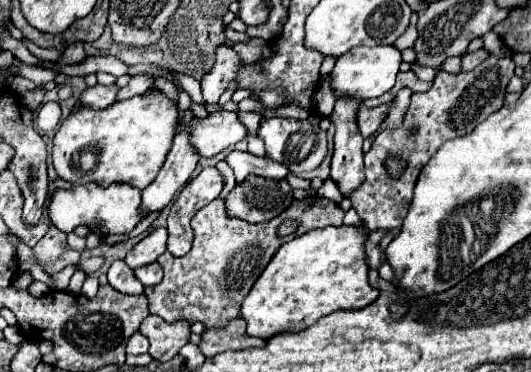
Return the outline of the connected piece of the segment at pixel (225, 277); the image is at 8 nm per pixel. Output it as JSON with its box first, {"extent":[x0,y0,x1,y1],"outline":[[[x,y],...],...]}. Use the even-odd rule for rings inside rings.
{"extent":[144,197,344,327],"outline":[[[304,197],[304,199],[294,199],[294,205],[282,211],[278,217],[266,223],[252,225],[242,219],[228,217],[224,209],[224,201],[214,199],[192,217],[192,229],[194,229],[192,249],[184,257],[170,257],[168,251],[164,251],[158,257],[158,263],[164,269],[164,279],[160,285],[144,287],[144,295],[148,297],[150,303],[150,313],[162,317],[168,323],[184,319],[188,323],[200,321],[204,323],[204,327],[226,325],[230,319],[240,315],[240,305],[244,297],[250,293],[258,275],[266,269],[266,265],[276,255],[280,245],[310,229],[320,229],[328,225],[340,227],[342,217],[344,211],[336,203],[322,197]],[[284,219],[300,219],[300,227],[294,235],[278,237],[276,227]],[[236,253],[250,255],[252,261],[232,261]]]}

